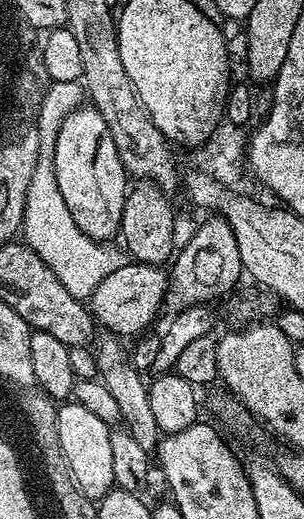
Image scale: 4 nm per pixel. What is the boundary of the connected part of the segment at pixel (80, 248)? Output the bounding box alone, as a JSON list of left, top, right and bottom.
[21,81,127,301]

